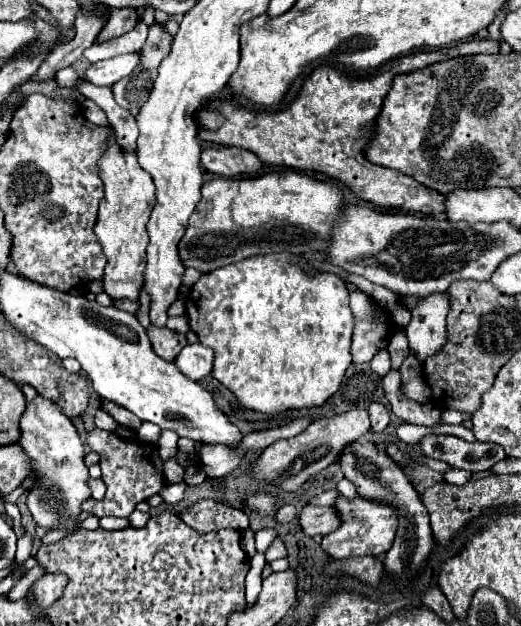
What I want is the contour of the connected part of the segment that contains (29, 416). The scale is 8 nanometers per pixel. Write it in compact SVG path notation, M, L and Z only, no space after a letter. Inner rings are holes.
M37 394L21 416L21 446L33 462L33 472L39 474L43 480L37 482L35 488L27 494L27 506L33 514L33 520L39 526L49 530L53 528L71 528L77 530L79 522L75 518L81 512L81 502L91 496L87 486L89 470L83 462L85 446L67 414L61 410L59 404L53 400Z

